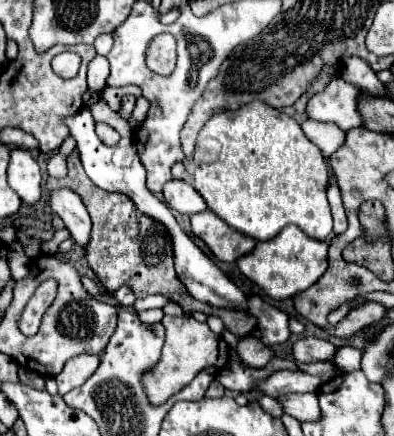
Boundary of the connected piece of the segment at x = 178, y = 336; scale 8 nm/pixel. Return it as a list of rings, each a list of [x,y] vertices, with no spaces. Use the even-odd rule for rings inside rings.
[[[165,316],[165,344],[159,362],[143,375],[142,384],[149,401],[158,406],[166,402],[177,390],[187,386],[203,368],[223,368],[229,360],[229,350],[223,346],[221,336],[213,334],[207,322],[197,322],[185,316]]]

